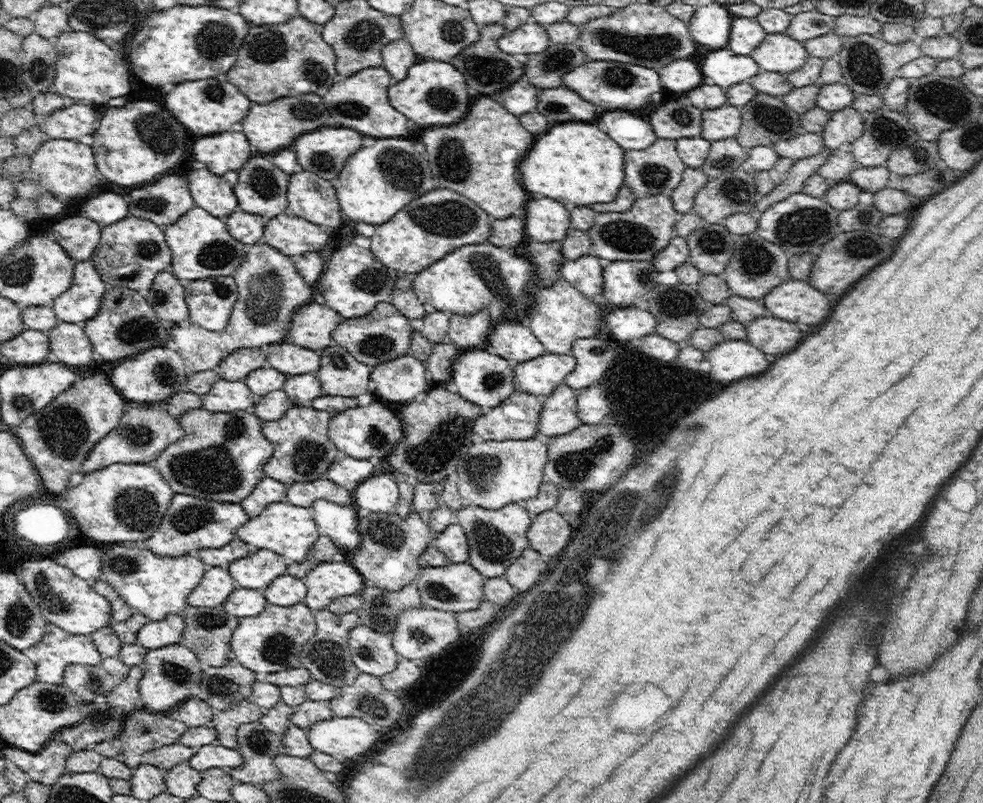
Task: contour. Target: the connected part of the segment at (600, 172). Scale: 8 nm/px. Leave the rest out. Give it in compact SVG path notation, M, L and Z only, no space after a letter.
M568 122L568 124L554 126L548 134L544 134L536 140L532 150L528 152L528 156L520 164L524 188L530 192L540 192L540 194L550 196L554 200L560 200L569 211L577 206L588 207L596 202L609 204L616 198L620 185L624 183L624 154L624 150L612 138L608 138L596 124Z

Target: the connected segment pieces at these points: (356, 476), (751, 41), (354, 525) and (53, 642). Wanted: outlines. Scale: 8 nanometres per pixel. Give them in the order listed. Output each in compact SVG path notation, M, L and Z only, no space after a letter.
M339 451L325 478L342 489L354 492L362 482L366 482L368 478L372 477L372 472L374 472L374 466L368 459L358 460Z
M735 16L732 21L728 48L741 55L749 55L766 38L757 17Z
M318 499L311 505L320 535L330 537L338 549L353 551L360 546L361 534L356 512L352 512L348 506L340 506L324 499Z
M49 621L42 640L23 653L34 662L38 682L56 685L61 684L65 668L69 664L100 665L102 660L102 655L94 646L92 636L70 634Z

